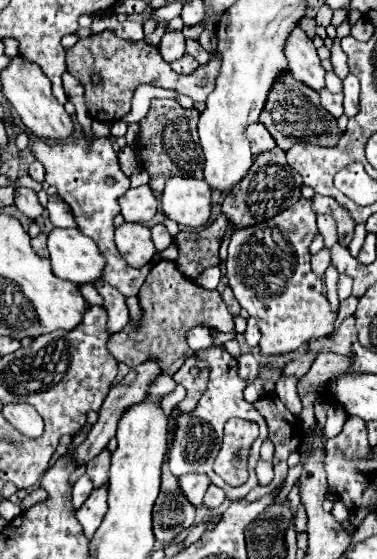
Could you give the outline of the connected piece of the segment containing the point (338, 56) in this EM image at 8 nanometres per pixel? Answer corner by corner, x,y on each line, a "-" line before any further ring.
343,23
337,29
337,37
332,45
332,59
330,61
334,65
334,73
340,79
344,79
350,73
350,69
348,69
348,59
346,59
346,55
344,55
344,51
342,51
342,47
340,46
341,39
343,38

